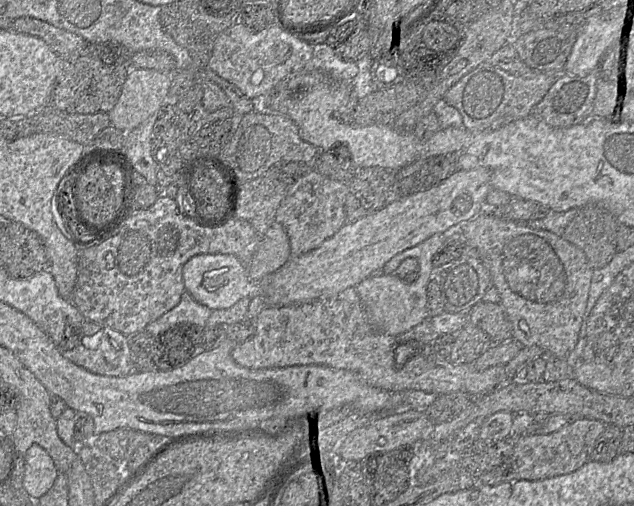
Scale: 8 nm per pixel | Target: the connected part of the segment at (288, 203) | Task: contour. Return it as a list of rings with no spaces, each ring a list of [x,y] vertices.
[[[311,169],[296,182],[288,185],[275,221],[287,232],[292,257],[298,257],[318,248],[346,224],[345,202],[348,193],[348,184],[330,179],[315,169]]]

